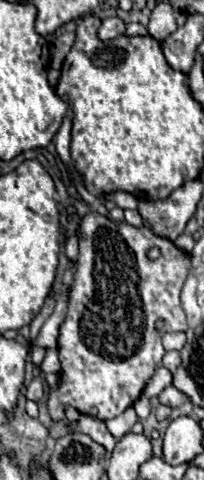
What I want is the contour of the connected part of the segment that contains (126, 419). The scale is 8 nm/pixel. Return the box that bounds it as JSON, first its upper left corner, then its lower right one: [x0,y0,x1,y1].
[105,407,138,439]

